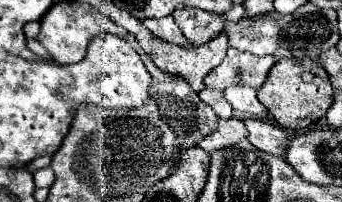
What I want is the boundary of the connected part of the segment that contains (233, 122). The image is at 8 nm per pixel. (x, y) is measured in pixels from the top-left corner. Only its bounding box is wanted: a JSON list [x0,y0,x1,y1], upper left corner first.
[199,118,247,152]

